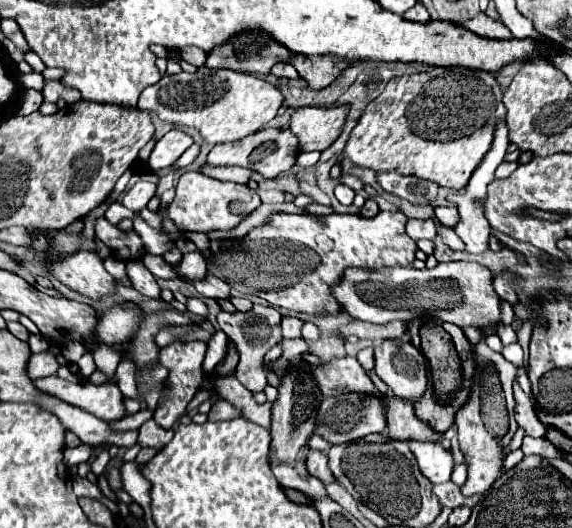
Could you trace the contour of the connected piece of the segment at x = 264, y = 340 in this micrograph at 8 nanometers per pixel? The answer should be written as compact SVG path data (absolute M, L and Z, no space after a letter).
M256 304L250 312L220 312L218 314L218 324L220 328L228 334L228 338L232 340L232 344L236 346L238 354L240 354L240 362L236 368L236 378L252 392L256 390L264 390L266 386L266 370L264 370L264 354L276 346L278 342L282 342L282 334L280 334L280 312L272 306L260 306Z

